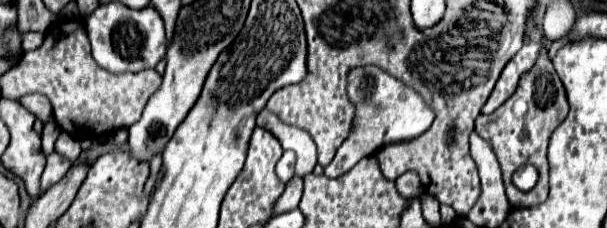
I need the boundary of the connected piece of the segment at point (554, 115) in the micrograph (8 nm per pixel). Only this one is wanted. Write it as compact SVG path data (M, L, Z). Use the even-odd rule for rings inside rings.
M532 16L528 18L528 32L524 36L524 42L538 42L542 46L536 64L522 76L516 92L496 112L492 112L488 116L480 114L476 118L476 132L484 140L488 140L490 146L494 148L494 154L502 166L506 196L514 208L536 206L548 198L548 160L546 160L548 138L554 132L554 128L568 114L568 100L564 96L564 84L560 84L560 78L556 76L554 64L548 56L546 36L542 34L542 30L538 26L532 26L530 22L532 22ZM524 164L532 164L540 172L536 186L528 192L520 192L512 182L512 174Z

